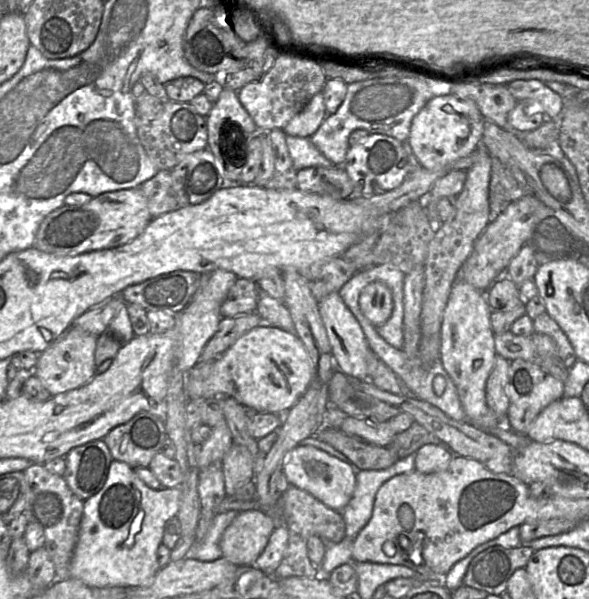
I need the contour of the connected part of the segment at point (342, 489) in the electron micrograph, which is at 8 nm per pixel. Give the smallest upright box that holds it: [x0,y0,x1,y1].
[283,445,356,511]

